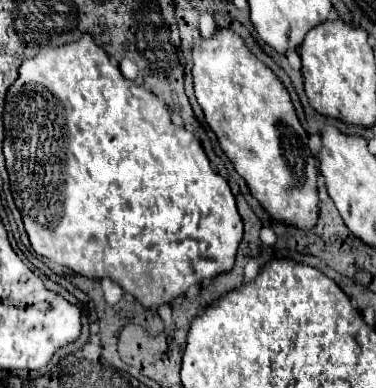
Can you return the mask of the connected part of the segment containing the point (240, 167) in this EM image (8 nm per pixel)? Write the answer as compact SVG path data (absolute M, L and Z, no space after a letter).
M217 30L211 40L199 40L193 48L193 82L199 106L205 112L209 128L217 134L219 146L233 162L233 168L249 186L249 192L261 202L265 212L277 220L295 228L311 230L319 218L317 178L319 164L311 158L307 148L307 132L303 130L291 98L279 78L261 60L257 60L245 42L231 30Z

